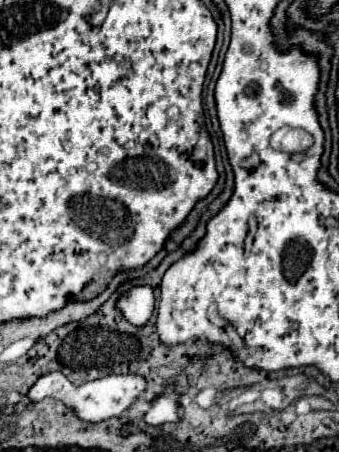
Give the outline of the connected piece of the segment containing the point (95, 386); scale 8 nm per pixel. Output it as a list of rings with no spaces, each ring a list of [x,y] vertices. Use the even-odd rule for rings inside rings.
[[[50,372],[50,374],[40,376],[40,380],[30,388],[28,398],[30,400],[42,400],[44,396],[52,396],[56,400],[62,400],[72,412],[76,412],[76,416],[80,420],[104,422],[104,420],[110,420],[114,416],[120,416],[134,402],[134,398],[138,398],[142,394],[144,388],[146,388],[144,378],[138,378],[134,374],[110,374],[110,376],[104,376],[104,378],[76,386],[62,372]]]

